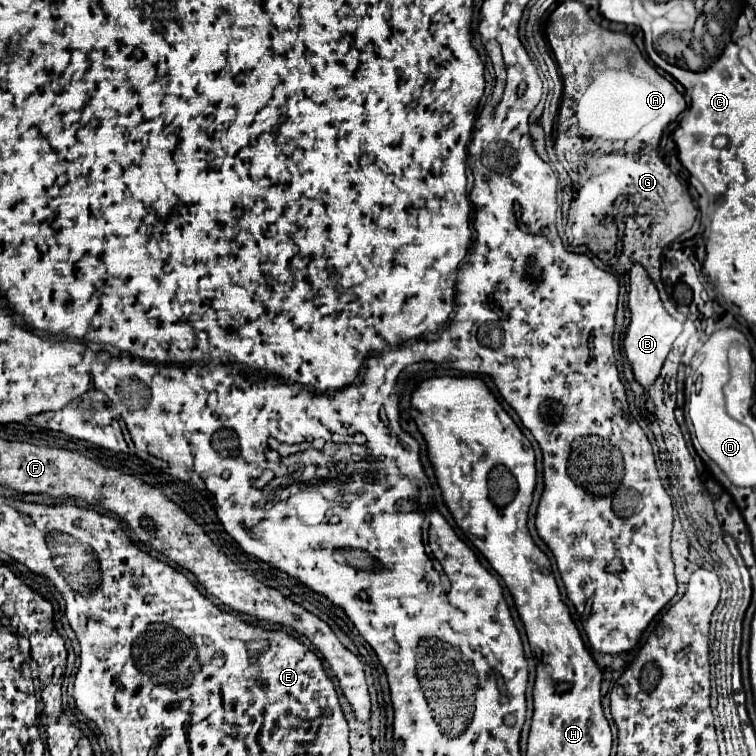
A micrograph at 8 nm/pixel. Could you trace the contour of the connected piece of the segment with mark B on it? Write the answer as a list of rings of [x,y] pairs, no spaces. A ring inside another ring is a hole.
[[[634,265],[630,269],[628,309],[630,309],[630,327],[628,327],[628,333],[624,339],[626,357],[632,365],[632,373],[634,373],[636,381],[642,387],[650,387],[656,381],[656,377],[658,377],[658,373],[660,373],[660,369],[662,369],[662,365],[672,349],[672,343],[682,333],[682,323],[678,323],[676,319],[672,319],[666,313],[666,309],[658,297],[658,289],[650,281],[650,277],[642,265]]]

